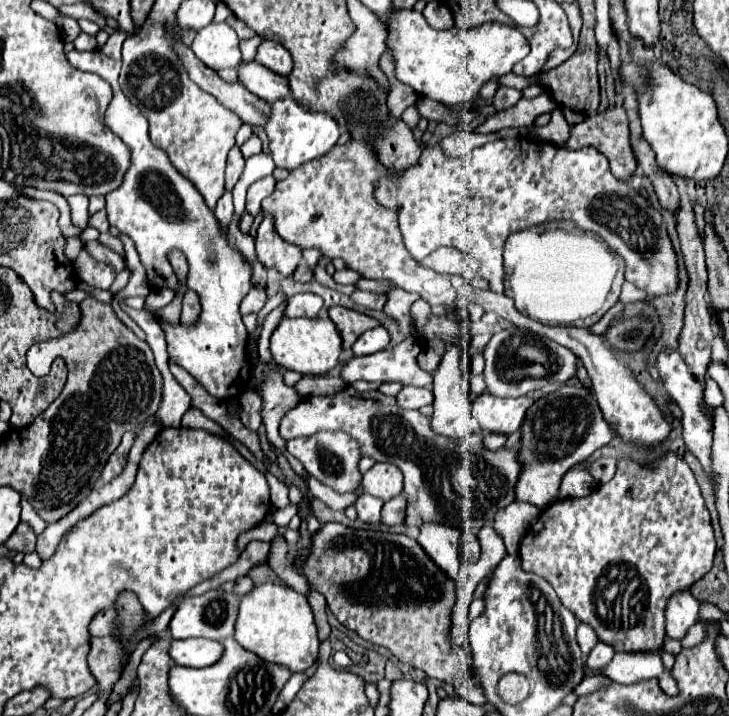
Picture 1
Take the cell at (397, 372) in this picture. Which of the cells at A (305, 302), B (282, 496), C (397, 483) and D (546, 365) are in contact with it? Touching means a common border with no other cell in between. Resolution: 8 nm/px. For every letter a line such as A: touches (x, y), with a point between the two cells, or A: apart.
A: apart
B: apart
C: apart
D: apart

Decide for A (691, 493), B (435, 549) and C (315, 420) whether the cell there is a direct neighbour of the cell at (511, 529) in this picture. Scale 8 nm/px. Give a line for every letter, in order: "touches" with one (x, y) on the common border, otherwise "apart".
A: touches (521, 540)
B: apart
C: touches (501, 508)

